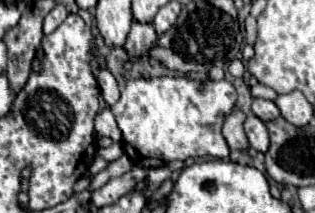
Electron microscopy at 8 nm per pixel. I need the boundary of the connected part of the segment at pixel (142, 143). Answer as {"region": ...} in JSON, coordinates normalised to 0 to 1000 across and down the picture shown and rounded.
{"region":[[[502,362],[502,371],[406,371],[387,408],[381,465],[356,502],[368,577],[387,615],[387,690],[425,775],[514,784],[552,746],[597,737],[686,737],[724,746],[724,681],[705,643],[705,568],[749,502],[749,418],[724,380],[616,380],[584,362]]]}

